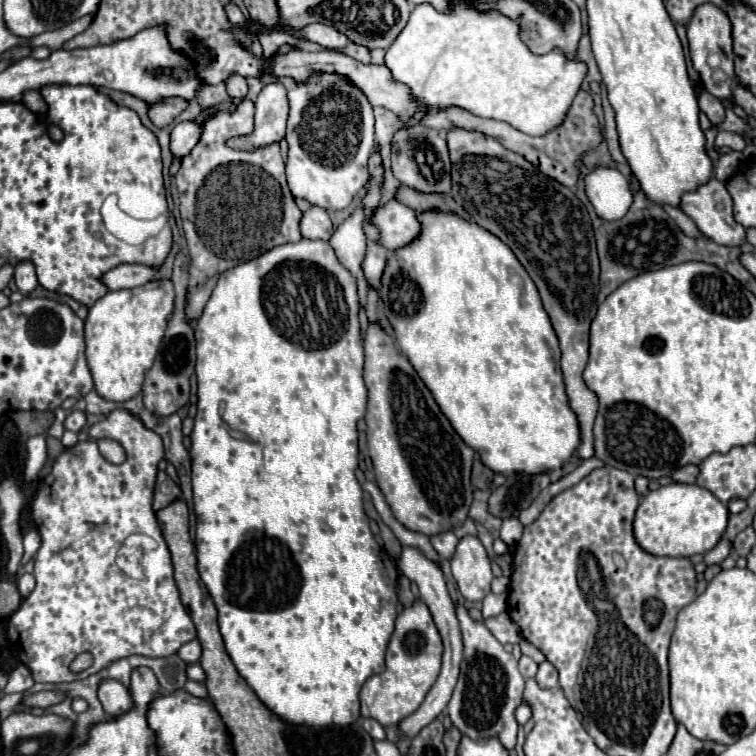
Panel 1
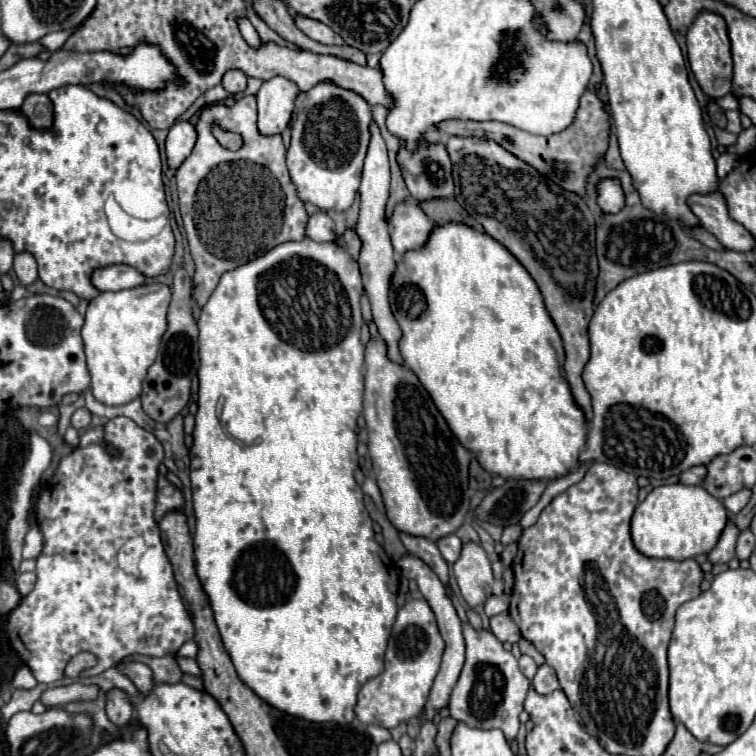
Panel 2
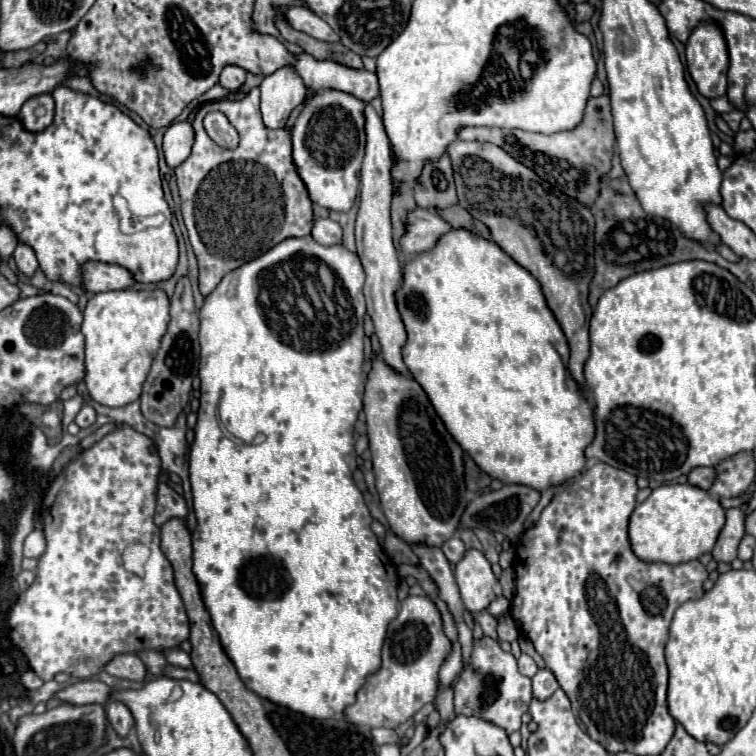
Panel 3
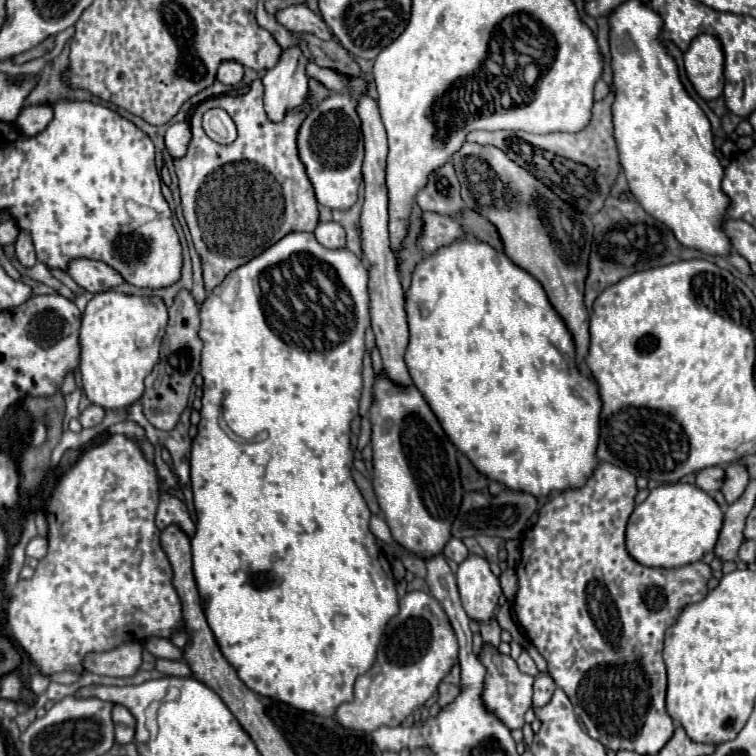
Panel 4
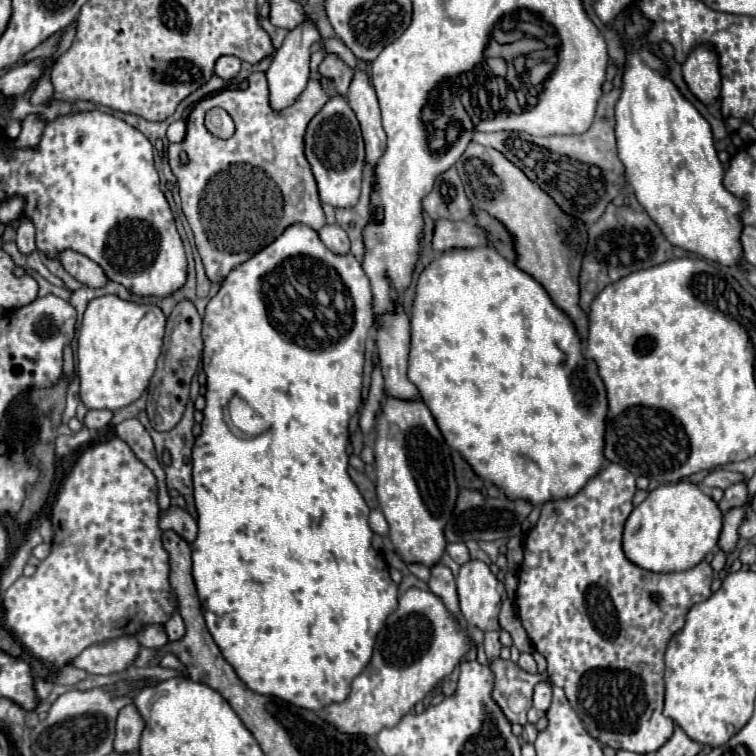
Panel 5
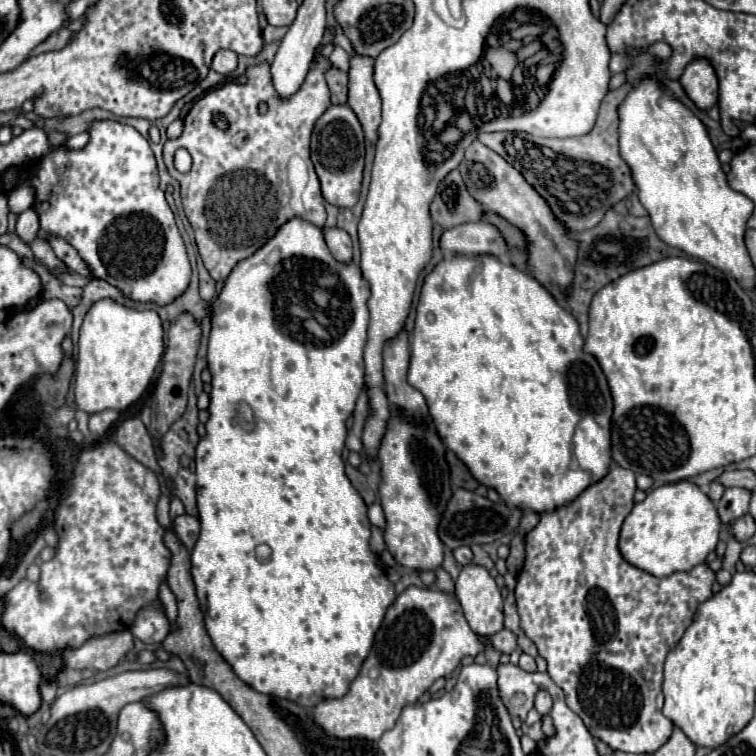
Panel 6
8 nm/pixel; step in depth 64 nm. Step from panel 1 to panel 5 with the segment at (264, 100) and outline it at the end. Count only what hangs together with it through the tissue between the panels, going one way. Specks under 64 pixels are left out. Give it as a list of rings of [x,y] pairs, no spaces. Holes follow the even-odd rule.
[[[308,16],[300,26],[296,26],[294,30],[288,32],[284,44],[274,52],[274,60],[266,72],[268,88],[270,88],[270,104],[274,110],[282,110],[282,108],[294,104],[294,100],[306,88],[306,82],[310,78],[310,48],[320,40],[322,40],[322,36],[320,36],[316,20],[312,20]],[[212,108],[206,116],[206,128],[220,136],[220,138],[230,138],[234,134],[235,126],[232,118],[222,108]]]

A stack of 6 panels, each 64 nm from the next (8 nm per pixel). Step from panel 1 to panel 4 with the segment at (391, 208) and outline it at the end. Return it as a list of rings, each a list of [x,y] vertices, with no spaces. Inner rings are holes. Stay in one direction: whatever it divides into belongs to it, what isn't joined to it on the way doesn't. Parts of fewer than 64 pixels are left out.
[[[424,212],[424,232],[418,240],[420,248],[424,252],[436,252],[442,246],[452,244],[454,240],[464,238],[466,232],[462,230],[462,224],[456,218],[440,216],[434,212]]]

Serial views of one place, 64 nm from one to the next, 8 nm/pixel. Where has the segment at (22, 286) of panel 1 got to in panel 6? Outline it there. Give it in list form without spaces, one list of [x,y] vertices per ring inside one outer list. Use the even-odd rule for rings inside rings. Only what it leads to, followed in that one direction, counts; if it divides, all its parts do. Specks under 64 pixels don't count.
[[[30,206],[28,210],[24,210],[20,216],[18,216],[18,222],[16,222],[16,234],[20,236],[20,240],[24,240],[26,244],[30,244],[36,236],[40,228],[40,220],[38,220],[38,214],[36,210]]]

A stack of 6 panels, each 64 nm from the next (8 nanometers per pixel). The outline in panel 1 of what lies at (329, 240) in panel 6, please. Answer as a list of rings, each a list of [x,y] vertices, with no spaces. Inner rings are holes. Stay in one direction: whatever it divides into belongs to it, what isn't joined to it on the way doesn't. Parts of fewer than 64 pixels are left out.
[[[316,206],[310,208],[308,212],[304,212],[300,230],[302,230],[302,236],[308,240],[330,240],[332,232],[334,232],[328,212],[324,208],[316,208]]]

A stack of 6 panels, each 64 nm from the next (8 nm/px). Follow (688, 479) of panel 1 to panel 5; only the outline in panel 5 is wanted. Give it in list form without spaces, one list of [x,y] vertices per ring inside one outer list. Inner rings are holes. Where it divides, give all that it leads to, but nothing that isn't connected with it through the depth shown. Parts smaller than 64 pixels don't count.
[[[716,470],[716,472],[710,472],[710,474],[708,474],[708,478],[704,480],[704,484],[710,486],[710,488],[722,488],[722,490],[724,490],[724,488],[736,484],[736,482],[742,482],[742,480],[746,480],[746,476],[740,474],[740,472]]]

